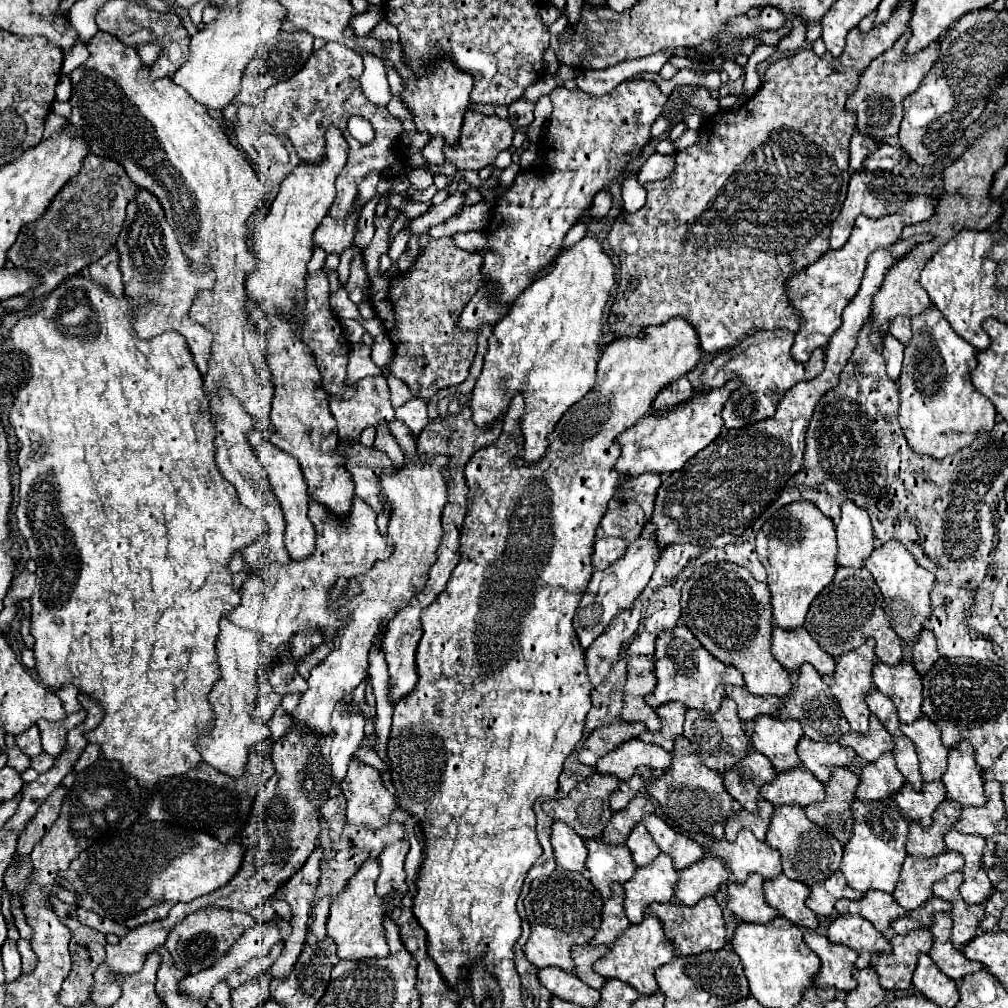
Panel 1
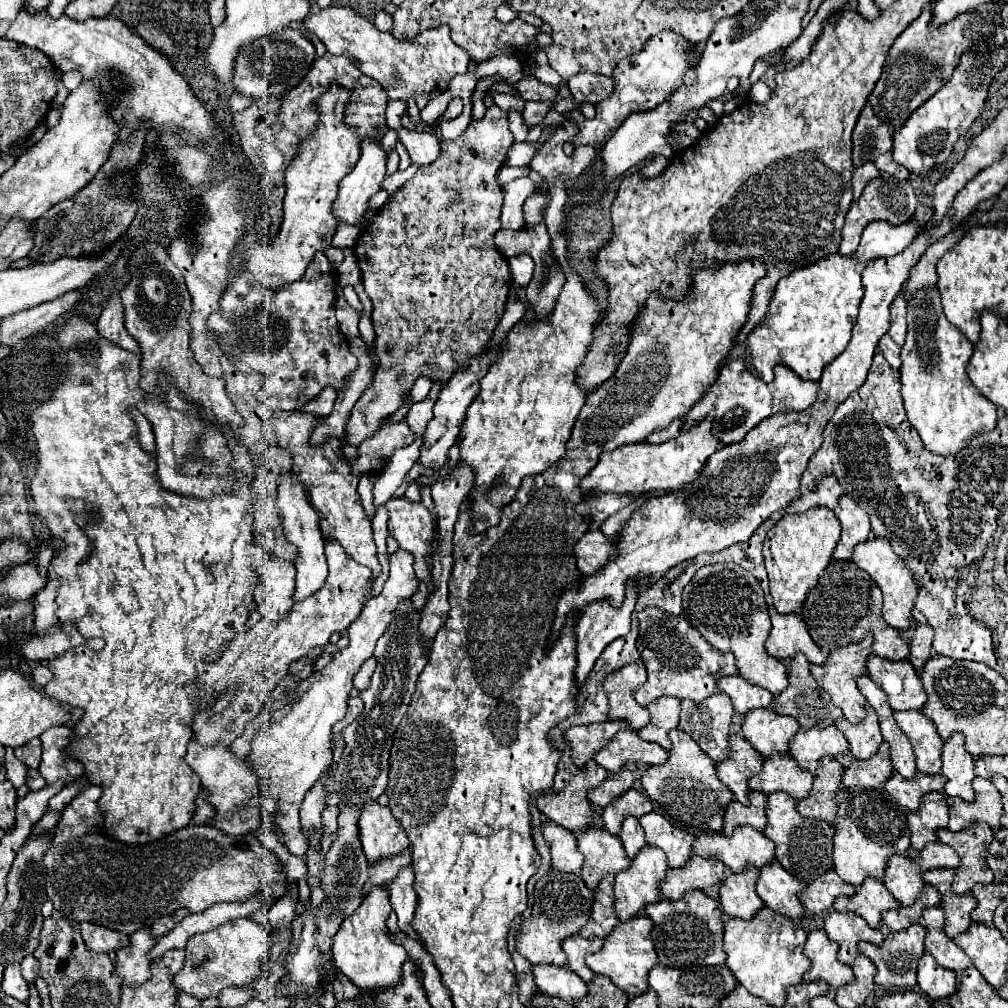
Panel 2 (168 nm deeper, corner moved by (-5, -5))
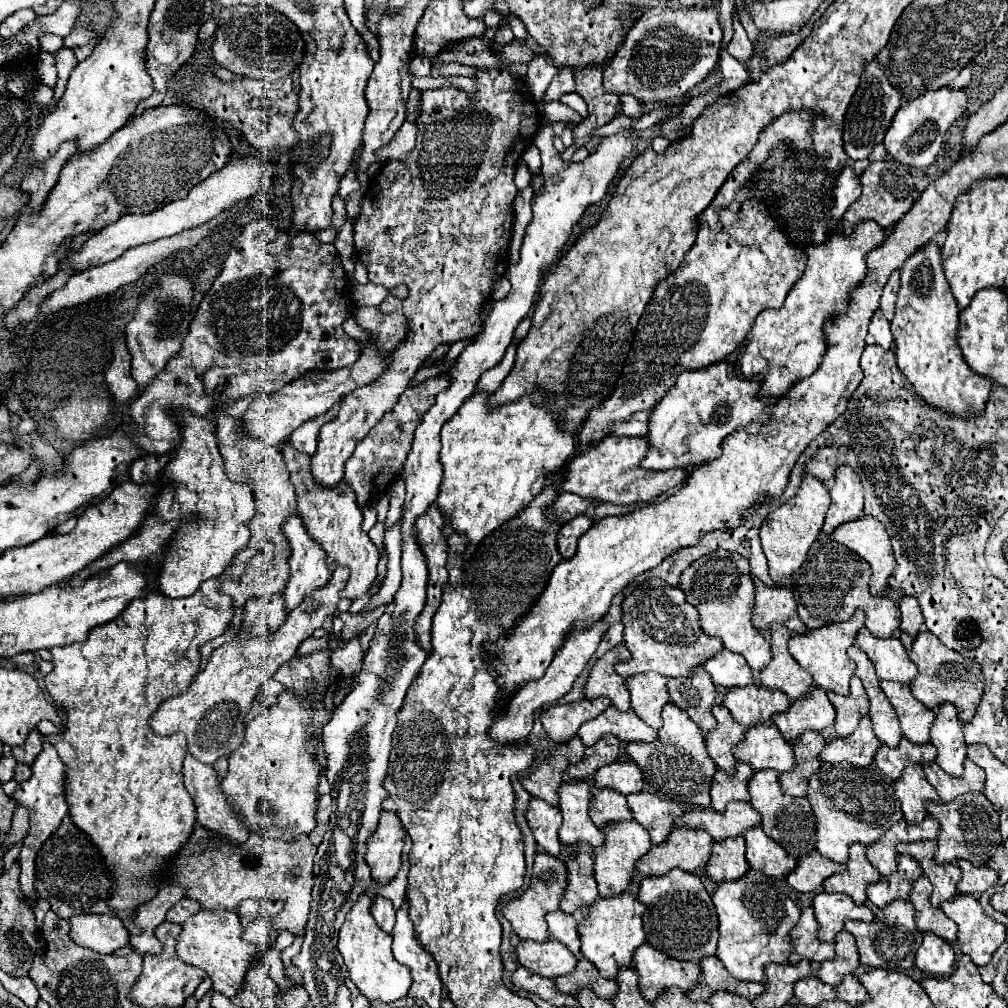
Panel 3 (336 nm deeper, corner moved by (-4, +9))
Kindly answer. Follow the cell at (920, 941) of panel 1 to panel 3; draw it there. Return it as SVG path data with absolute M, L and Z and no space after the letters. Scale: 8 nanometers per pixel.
M894 900L894 904L876 910L874 922L856 922L856 920L846 920L844 930L854 934L858 952L860 952L860 962L870 968L884 968L888 972L906 972L914 966L916 952L922 944L922 934L916 928L914 922L914 906L908 900Z

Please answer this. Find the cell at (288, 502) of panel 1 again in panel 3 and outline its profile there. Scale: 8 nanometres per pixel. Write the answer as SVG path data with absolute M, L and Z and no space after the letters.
M292 514L286 518L284 522L284 534L292 546L292 556L290 556L290 578L284 590L284 598L286 598L286 608L288 612L294 610L302 598L306 596L306 592L312 592L314 588L322 588L322 584L326 584L326 580L330 580L332 572L326 566L326 552L322 550L322 546L308 534L306 526L304 526L304 518L300 514Z

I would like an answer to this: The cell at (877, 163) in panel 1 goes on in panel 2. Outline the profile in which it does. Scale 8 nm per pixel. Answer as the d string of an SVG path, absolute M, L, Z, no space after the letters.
M863 164L863 166L859 166L859 168L855 168L855 172L853 172L853 198L855 200L859 200L859 196L861 196L861 192L863 192L863 188L865 188L865 184L869 182L869 180L873 180L873 178L877 178L879 176L879 170L875 168L875 164Z

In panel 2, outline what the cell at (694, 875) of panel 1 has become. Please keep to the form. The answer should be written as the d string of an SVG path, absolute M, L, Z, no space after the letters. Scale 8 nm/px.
M693 854L685 866L667 870L667 878L663 878L659 886L661 898L677 900L687 890L703 890L707 886L715 886L725 880L725 872L727 868L723 862L713 858L699 858Z

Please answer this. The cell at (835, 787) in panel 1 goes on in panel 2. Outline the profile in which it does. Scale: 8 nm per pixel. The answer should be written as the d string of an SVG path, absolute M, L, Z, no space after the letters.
M823 758L823 762L819 762L819 770L815 772L811 794L795 804L799 814L833 824L837 810L835 790L841 784L841 774L843 774L843 766L839 760Z

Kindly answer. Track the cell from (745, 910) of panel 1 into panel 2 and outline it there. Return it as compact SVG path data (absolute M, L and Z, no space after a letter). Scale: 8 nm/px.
M747 866L743 874L729 874L721 882L719 904L725 914L747 920L763 906L763 900L755 892L757 876L759 876L759 868Z

